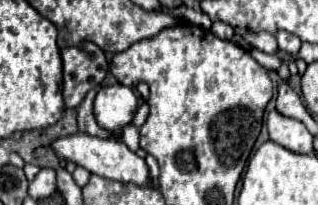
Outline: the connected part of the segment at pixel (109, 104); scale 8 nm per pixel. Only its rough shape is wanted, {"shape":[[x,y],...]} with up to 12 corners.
{"shape":[[123,84],[99,88],[93,116],[119,138],[133,122],[137,96]]}

